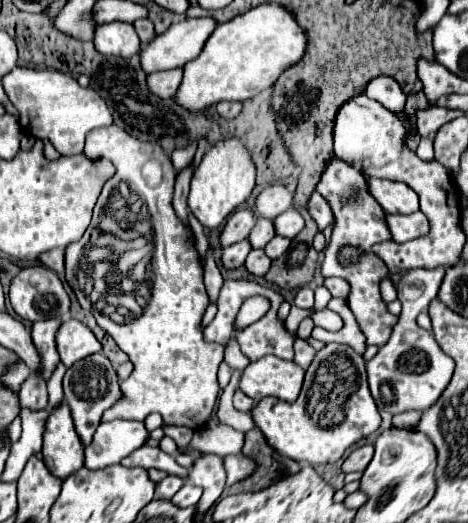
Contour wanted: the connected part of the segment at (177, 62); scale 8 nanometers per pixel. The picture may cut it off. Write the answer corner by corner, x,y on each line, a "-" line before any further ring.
186,18
172,24
142,50
142,68
146,68
146,74
182,68
202,52
216,24
214,18

